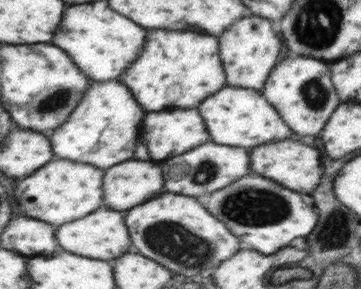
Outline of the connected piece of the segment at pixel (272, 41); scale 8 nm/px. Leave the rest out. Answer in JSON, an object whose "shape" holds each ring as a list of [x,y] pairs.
{"shape":[[[260,16],[245,17],[218,37],[221,60],[230,86],[252,88],[260,92],[264,89],[267,79],[277,66],[276,62],[280,58],[282,48],[282,40],[272,30],[272,24],[268,20]]]}

